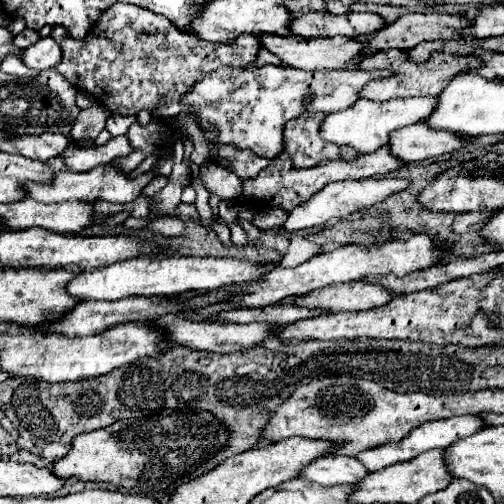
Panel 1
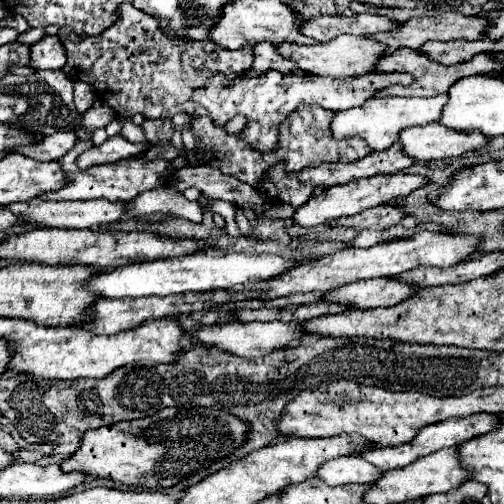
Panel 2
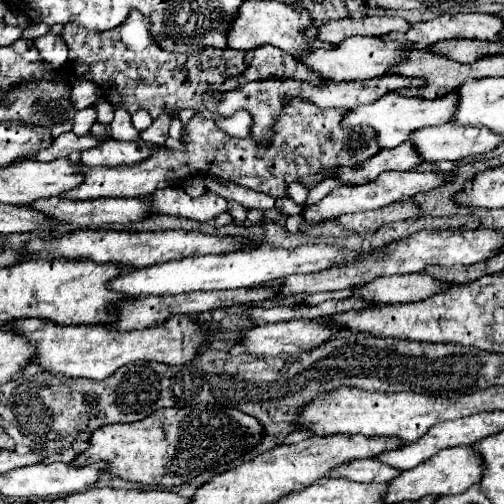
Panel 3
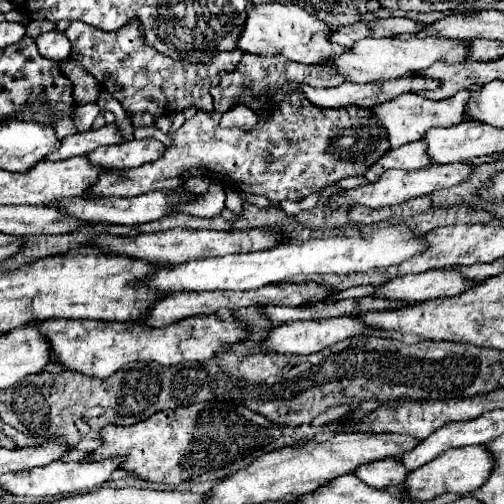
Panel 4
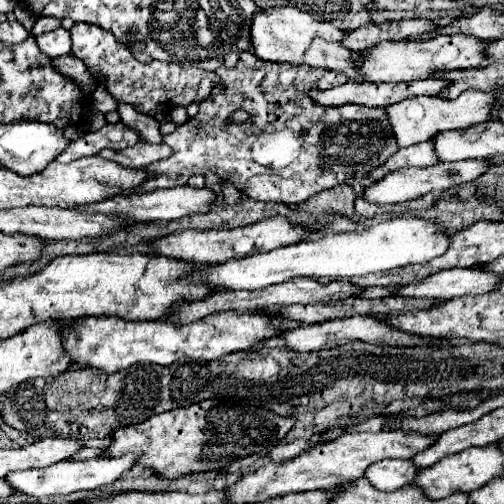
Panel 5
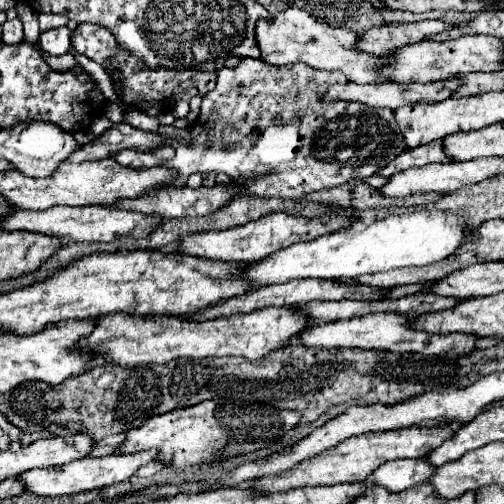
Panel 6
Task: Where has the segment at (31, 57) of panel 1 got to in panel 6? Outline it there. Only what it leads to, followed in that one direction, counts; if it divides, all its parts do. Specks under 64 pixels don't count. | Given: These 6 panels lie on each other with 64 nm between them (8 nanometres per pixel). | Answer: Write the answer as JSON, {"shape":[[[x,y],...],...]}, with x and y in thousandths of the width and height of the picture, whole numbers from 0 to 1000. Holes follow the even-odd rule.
{"shape":[[[103,56],[79,67],[79,95],[95,107],[119,111],[139,95],[139,56]]]}

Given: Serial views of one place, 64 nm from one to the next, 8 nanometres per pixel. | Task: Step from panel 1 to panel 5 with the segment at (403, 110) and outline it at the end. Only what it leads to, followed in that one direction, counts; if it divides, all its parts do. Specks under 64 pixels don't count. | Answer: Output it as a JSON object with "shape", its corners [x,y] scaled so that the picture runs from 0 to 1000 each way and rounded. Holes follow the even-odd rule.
{"shape":[[[925,179],[905,198],[833,190],[833,194],[798,198],[782,210],[770,210],[766,222],[782,254],[790,290],[817,290],[829,282],[857,278],[865,266],[885,262],[885,258],[921,258],[921,254],[976,238],[976,187],[952,183],[952,179]]]}

